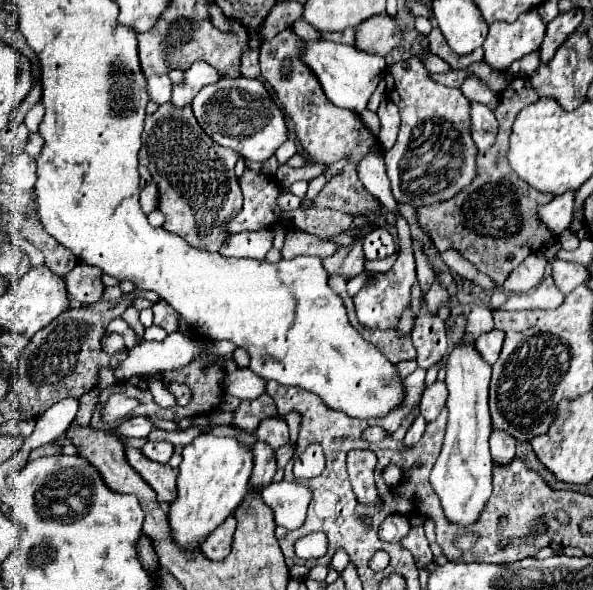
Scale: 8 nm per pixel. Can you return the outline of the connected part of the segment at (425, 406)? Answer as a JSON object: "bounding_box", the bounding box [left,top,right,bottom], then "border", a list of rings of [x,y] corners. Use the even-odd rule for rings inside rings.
{"bounding_box":[420,382,448,422],"border":[[[434,382],[432,386],[428,386],[424,390],[422,400],[420,400],[420,414],[426,418],[426,422],[436,420],[436,416],[440,414],[440,410],[446,404],[446,396],[448,396],[448,390],[446,390],[444,382]]]}

